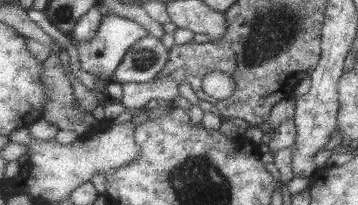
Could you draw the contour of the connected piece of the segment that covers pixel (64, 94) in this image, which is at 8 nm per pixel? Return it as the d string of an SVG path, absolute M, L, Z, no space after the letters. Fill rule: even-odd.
M51 51L44 63L43 80L47 92L47 107L42 118L56 124L61 130L73 130L83 135L98 129L102 122L91 113L82 113L76 106L71 81L65 77L59 54Z

